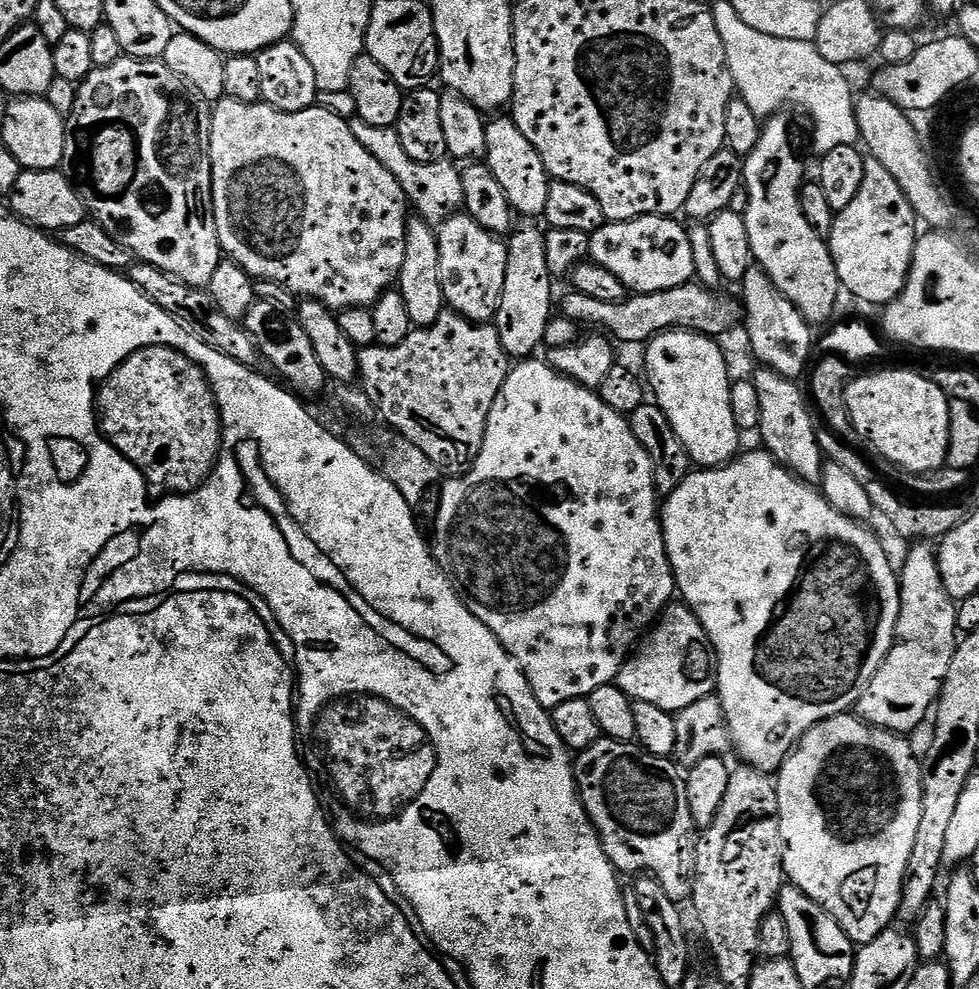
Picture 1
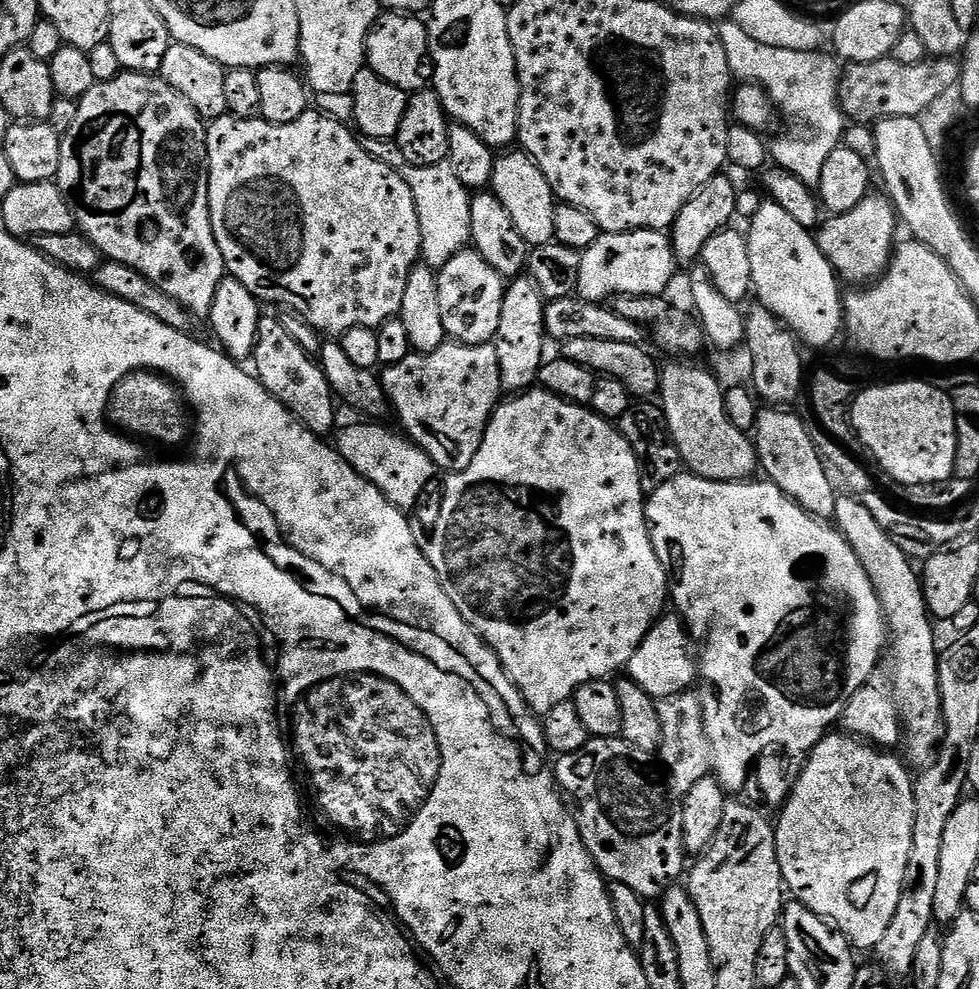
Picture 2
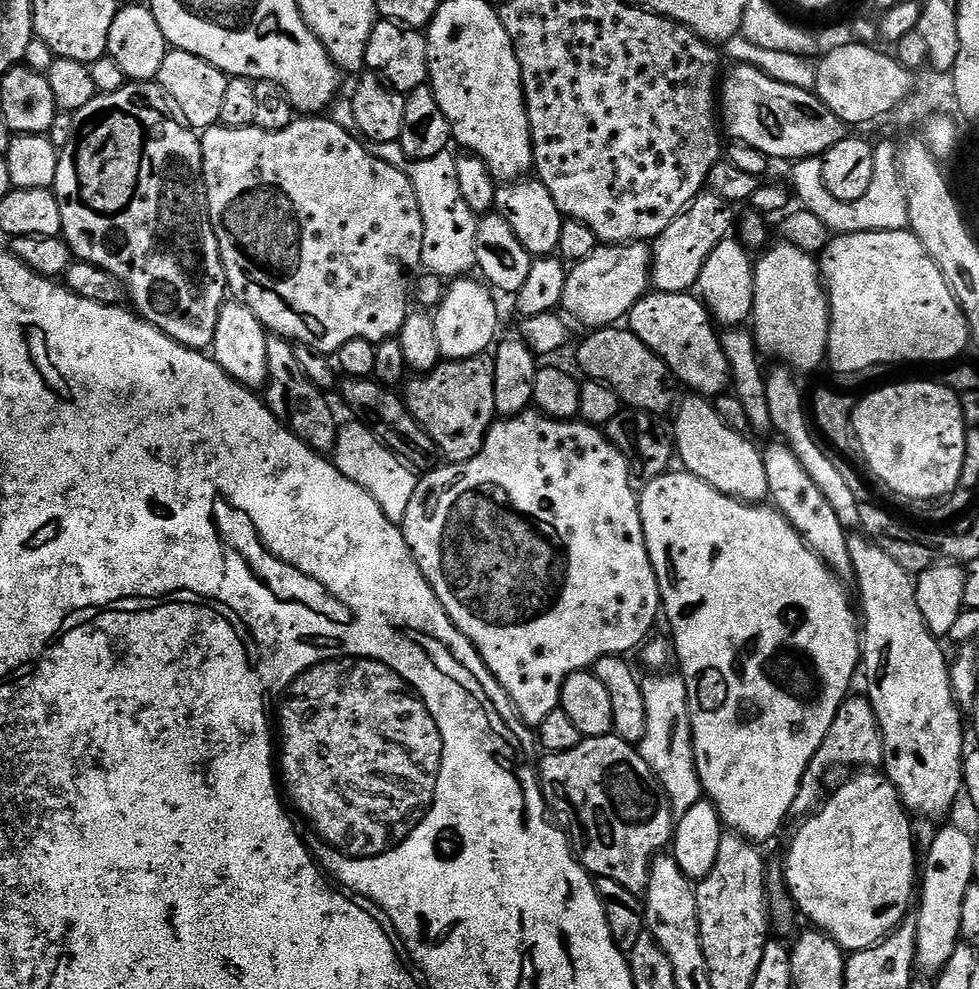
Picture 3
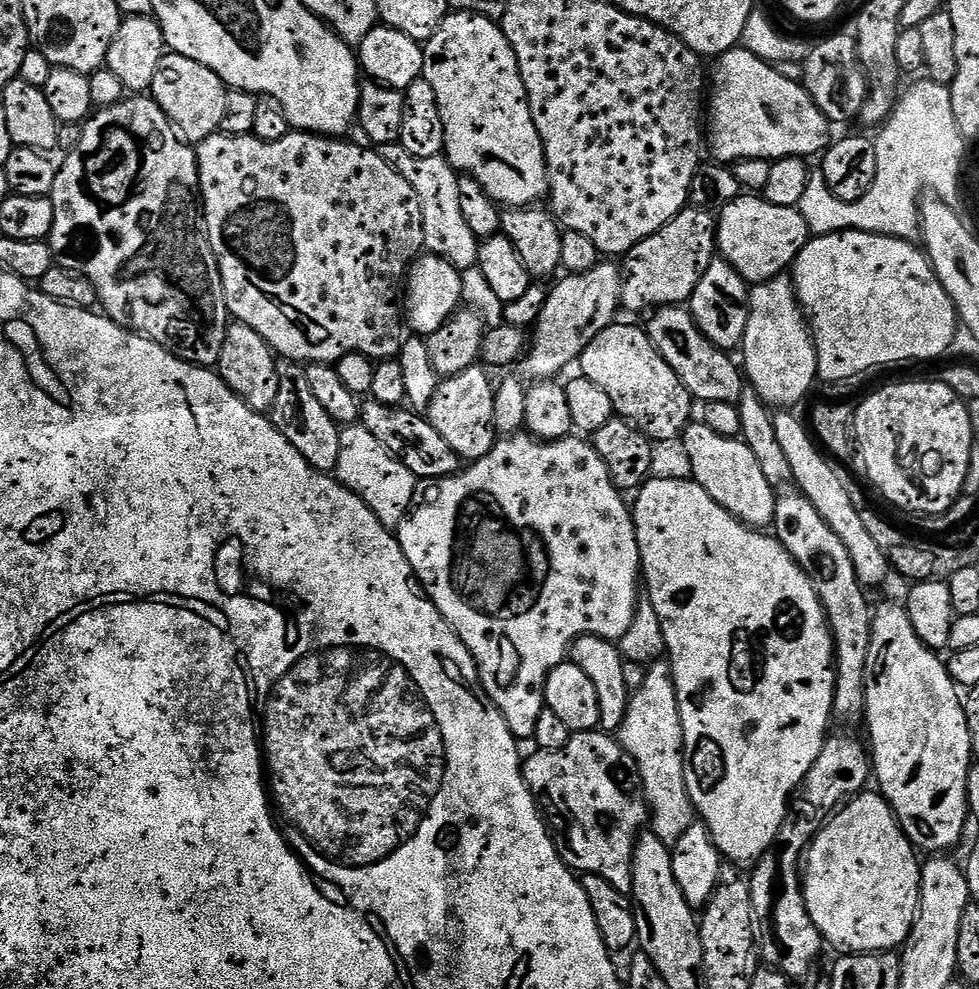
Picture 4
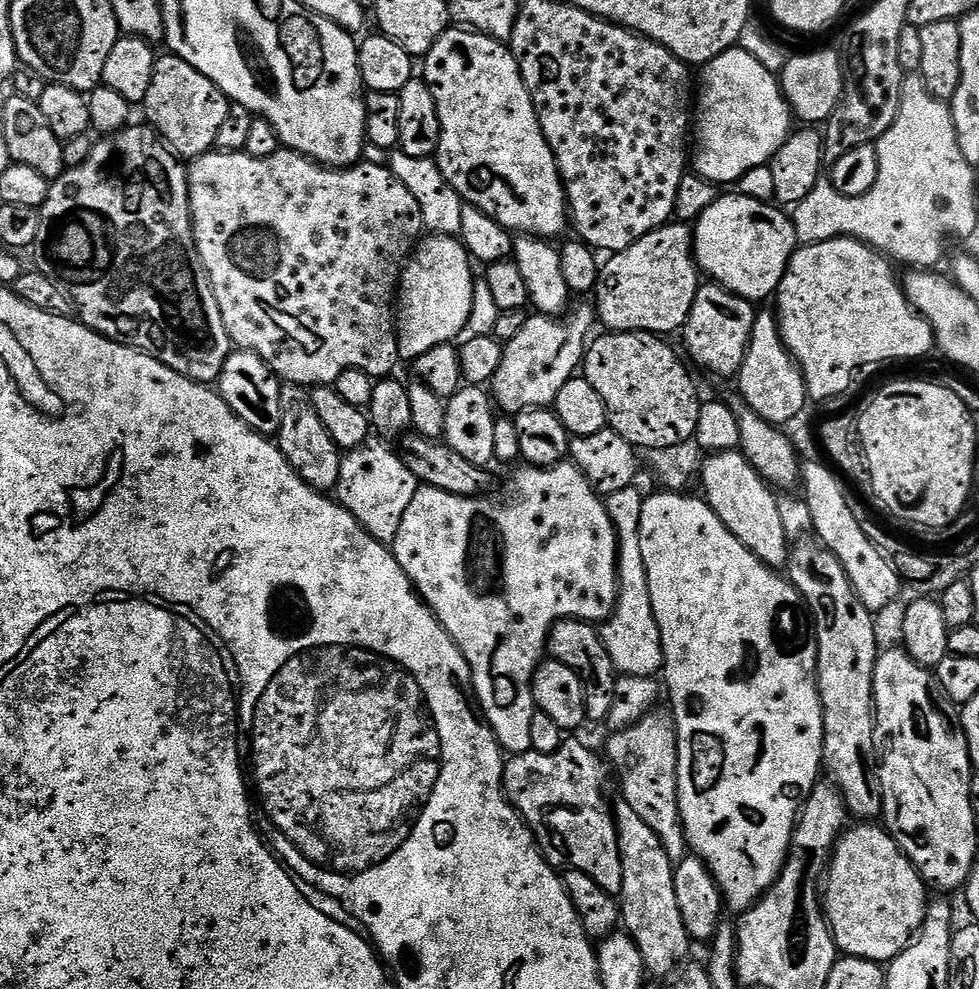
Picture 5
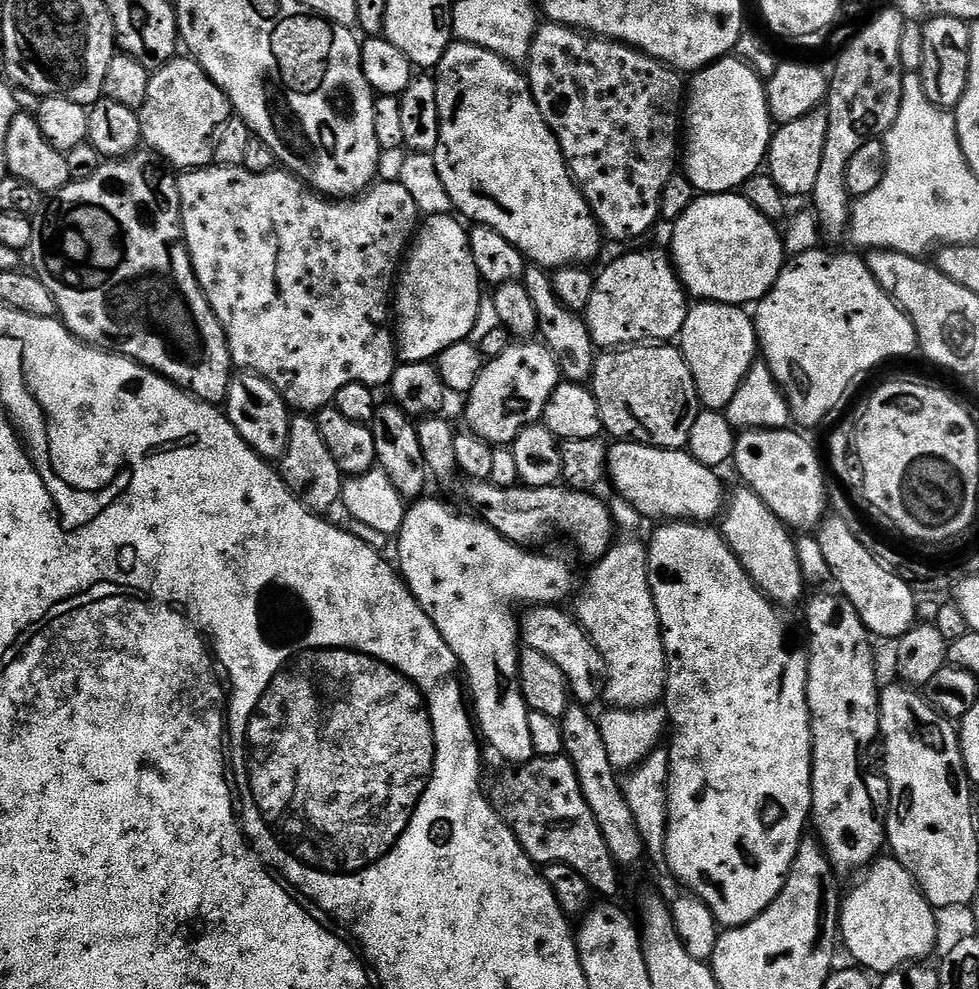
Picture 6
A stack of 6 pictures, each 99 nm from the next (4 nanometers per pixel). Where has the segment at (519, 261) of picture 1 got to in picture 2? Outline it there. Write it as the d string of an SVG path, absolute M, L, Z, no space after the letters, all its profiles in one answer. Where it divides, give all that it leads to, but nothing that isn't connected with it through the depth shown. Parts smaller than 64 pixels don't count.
M516 278L505 287L502 318L498 318L495 346L500 367L500 387L505 393L519 394L531 389L539 381L540 366L546 359L544 353L544 296L535 279Z

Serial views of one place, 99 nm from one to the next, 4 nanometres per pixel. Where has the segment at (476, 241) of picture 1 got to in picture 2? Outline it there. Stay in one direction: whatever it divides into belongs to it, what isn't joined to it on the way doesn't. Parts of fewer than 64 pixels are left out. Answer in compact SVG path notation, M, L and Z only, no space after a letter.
M463 250L454 254L454 256L450 258L450 262L446 262L446 266L442 266L436 272L436 285L438 286L438 310L442 310L442 326L444 327L445 333L447 333L453 341L462 344L487 344L495 341L496 331L498 330L498 318L502 318L502 302L504 301L506 280L505 277L498 274L498 270L494 270L494 266L490 266L490 262L486 262L486 258L484 258L480 252L475 250Z

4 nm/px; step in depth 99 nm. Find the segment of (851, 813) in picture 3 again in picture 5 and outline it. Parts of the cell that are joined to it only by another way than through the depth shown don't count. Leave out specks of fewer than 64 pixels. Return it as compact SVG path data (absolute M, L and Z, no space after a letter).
M872 822L857 824L860 825L857 828L849 827L836 841L826 873L826 883L822 888L822 907L824 915L828 917L828 928L836 939L836 947L844 956L890 962L912 943L912 937L919 932L930 903L929 889L888 831L880 826L875 828Z

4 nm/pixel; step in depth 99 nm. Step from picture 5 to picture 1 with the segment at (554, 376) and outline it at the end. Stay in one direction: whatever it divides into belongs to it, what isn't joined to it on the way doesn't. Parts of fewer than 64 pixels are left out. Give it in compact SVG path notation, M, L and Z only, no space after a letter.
M643 216L633 220L606 222L598 231L591 233L592 241L588 255L591 263L604 267L621 283L630 286L636 294L661 292L689 283L695 277L694 253L690 250L688 228L679 224L679 219L670 216Z

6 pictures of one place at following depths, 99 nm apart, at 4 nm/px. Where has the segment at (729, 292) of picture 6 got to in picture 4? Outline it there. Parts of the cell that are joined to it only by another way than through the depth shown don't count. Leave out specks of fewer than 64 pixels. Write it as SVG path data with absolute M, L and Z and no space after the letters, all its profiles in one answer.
M742 194L718 212L716 246L719 255L730 262L750 286L787 273L809 239L808 223L799 207L774 206L760 194Z

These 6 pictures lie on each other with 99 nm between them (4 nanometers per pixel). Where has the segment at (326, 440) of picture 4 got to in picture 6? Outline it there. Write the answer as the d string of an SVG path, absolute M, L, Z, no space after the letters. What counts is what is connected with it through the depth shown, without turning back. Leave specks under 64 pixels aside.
M296 414L290 422L290 438L286 442L286 454L278 461L280 477L286 486L312 512L328 514L332 507L341 503L346 476L330 454L319 432L317 421L308 414Z

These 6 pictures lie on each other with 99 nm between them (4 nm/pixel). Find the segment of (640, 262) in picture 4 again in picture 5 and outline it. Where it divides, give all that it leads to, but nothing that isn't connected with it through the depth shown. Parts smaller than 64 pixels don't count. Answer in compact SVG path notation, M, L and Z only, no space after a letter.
M669 222L601 263L594 311L608 332L650 332L664 338L683 329L702 283L692 255L692 233L687 223Z

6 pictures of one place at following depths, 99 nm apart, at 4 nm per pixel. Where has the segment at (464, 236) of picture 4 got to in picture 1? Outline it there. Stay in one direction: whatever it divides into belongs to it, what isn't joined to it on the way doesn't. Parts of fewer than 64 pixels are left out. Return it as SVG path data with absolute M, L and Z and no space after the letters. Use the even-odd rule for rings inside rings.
M359 118L351 121L352 133L394 178L404 188L404 193L408 196L411 207L416 208L421 217L429 222L440 222L445 217L455 216L461 211L464 202L464 191L462 190L461 169L457 167L451 159L445 158L439 160L437 164L419 164L402 150L402 142L398 138L395 128L383 128L382 126L370 126L362 122ZM456 167L456 168L455 168Z

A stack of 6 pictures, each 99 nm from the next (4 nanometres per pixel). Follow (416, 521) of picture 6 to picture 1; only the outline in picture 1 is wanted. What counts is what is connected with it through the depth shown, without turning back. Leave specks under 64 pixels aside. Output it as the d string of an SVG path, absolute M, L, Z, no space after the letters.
M537 358L521 359L519 363L517 363L520 365L518 365L517 368L515 365L515 367L509 371L502 390L498 390L498 398L494 398L494 406L490 410L490 418L488 419L486 434L482 442L482 450L478 454L478 458L473 462L467 472L449 479L447 481L449 484L441 490L440 509L436 512L436 544L434 540L434 555L436 561L440 563L442 571L448 575L452 585L454 585L457 592L460 593L460 597L463 598L466 607L470 609L483 624L490 626L490 630L496 635L498 642L502 642L505 650L520 663L520 669L524 672L525 678L528 679L528 685L534 694L534 698L538 698L538 702L542 707L551 710L558 707L562 702L570 702L570 698L587 698L594 690L598 690L598 686L606 686L607 684L613 683L613 681L619 677L620 668L624 665L624 661L628 659L630 653L637 647L638 641L655 625L656 621L660 619L664 609L673 603L677 591L676 579L670 566L670 558L666 554L664 531L660 525L658 493L654 486L654 474L652 473L650 454L646 454L646 450L642 450L642 442L638 442L638 438L634 438L631 423L629 423L622 414L610 410L610 406L606 406L606 402L602 402L599 391L582 386L577 380L572 380L569 376L564 376L562 373L553 370L543 359L536 359Z

